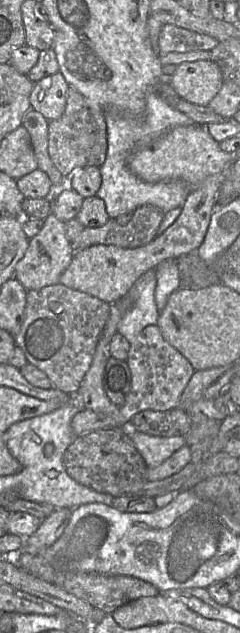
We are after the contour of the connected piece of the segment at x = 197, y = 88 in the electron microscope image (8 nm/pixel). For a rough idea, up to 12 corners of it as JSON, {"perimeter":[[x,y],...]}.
{"perimeter":[[211,60],[179,64],[170,85],[207,106],[223,84]]}

